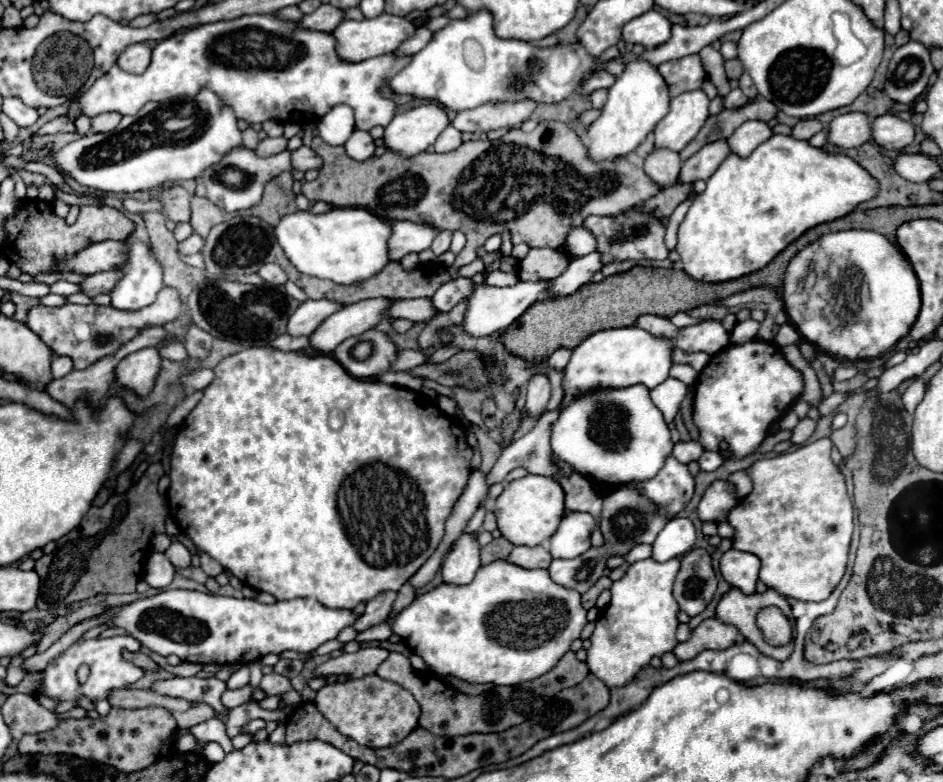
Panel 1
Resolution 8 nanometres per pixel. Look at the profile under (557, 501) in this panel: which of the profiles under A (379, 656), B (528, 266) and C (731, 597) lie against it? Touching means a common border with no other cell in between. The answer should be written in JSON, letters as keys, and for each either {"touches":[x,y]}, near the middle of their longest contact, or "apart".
{"A":"apart","B":"apart","C":"apart"}

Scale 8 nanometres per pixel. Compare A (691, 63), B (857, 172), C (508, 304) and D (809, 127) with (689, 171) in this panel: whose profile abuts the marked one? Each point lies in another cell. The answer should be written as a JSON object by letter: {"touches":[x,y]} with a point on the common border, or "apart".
{"A":"apart","B":{"touches":[717,167]},"C":"apart","D":"apart"}

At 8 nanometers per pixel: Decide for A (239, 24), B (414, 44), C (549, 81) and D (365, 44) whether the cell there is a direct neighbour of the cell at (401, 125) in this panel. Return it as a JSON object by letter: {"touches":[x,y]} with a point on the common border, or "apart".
{"A":{"touches":[391,120]},"B":"apart","C":{"touches":[437,102]},"D":"apart"}

